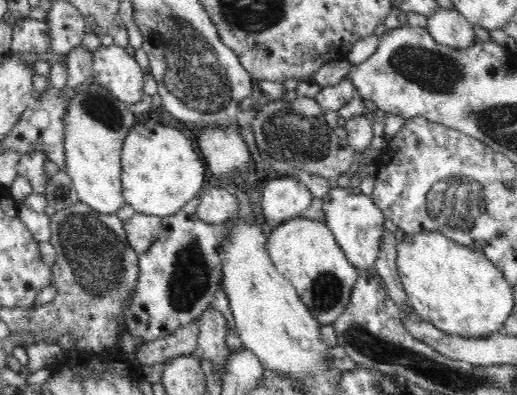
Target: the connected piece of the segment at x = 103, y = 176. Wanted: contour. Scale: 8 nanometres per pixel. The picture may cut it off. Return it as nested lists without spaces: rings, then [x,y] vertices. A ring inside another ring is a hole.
[[[89,77],[71,99],[67,115],[65,150],[68,176],[72,178],[79,203],[90,207],[96,214],[106,218],[116,218],[118,209],[128,202],[124,198],[122,182],[122,150],[127,133],[140,118],[126,109],[127,104],[116,99],[94,84]]]

